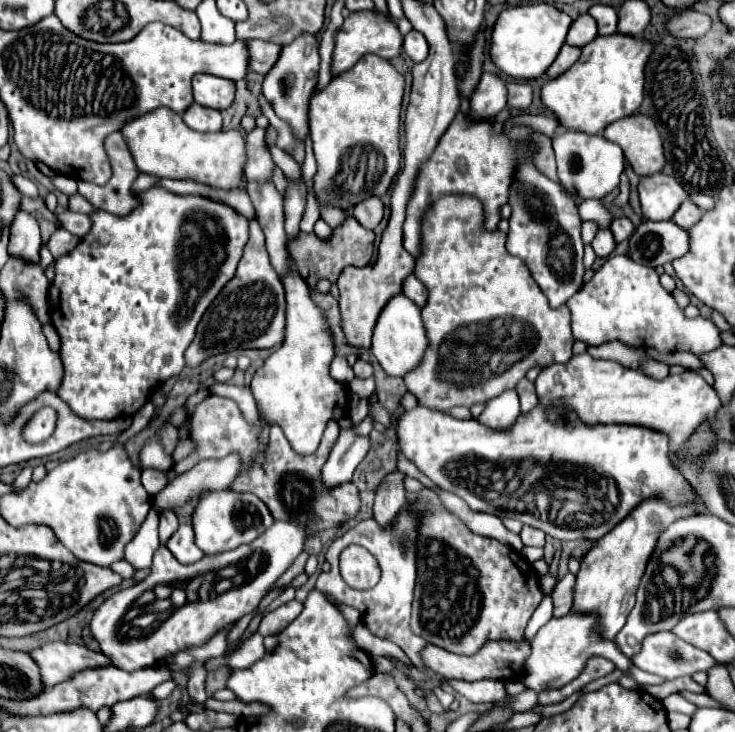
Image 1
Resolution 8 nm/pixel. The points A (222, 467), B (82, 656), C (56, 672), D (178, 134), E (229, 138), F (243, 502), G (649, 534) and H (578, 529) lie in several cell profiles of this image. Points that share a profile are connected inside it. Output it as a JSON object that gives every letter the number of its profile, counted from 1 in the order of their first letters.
{"A":1,"B":2,"C":2,"D":3,"E":3,"F":4,"G":5,"H":6}

